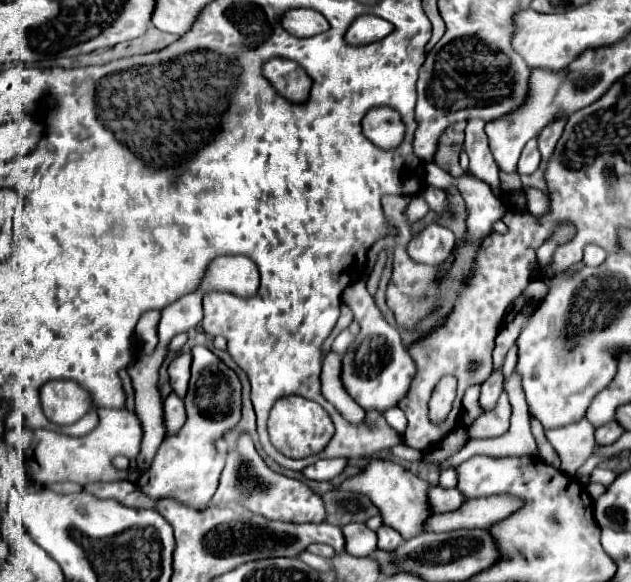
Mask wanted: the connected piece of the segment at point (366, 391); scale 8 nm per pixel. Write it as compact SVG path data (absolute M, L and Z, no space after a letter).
M363 276L345 288L341 300L343 300L343 304L347 304L353 310L353 316L359 324L355 348L349 348L343 354L343 366L341 366L343 388L365 412L367 410L383 412L387 408L397 406L397 402L405 396L405 390L409 390L409 382L413 378L413 362L405 354L405 344L401 342L397 328L393 328L385 322L383 314L379 312L379 308L373 302L371 294L365 290Z

